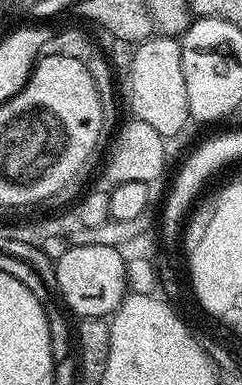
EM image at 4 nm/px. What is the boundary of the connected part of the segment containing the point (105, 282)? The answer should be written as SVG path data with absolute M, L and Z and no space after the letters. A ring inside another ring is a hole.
M71 245L56 260L61 301L78 313L79 319L105 319L113 315L128 293L127 263L116 247L80 247Z

